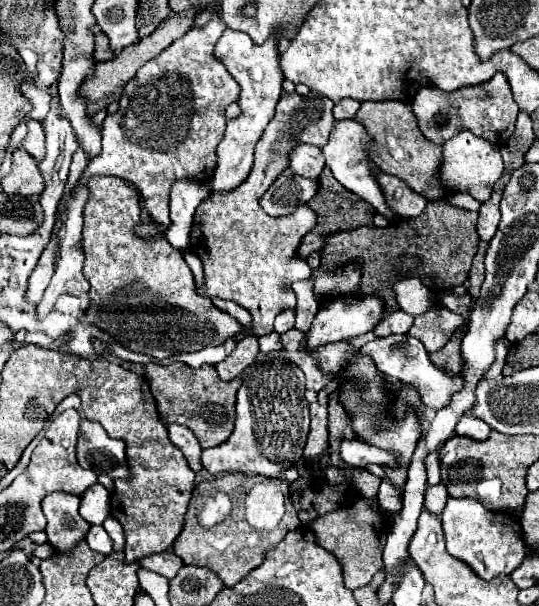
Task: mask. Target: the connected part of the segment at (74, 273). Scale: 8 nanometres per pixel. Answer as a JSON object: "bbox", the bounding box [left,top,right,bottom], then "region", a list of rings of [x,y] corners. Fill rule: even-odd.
{"bbox":[37,186,89,310],"region":[[[79,186],[75,192],[75,198],[67,206],[67,224],[65,224],[65,238],[59,244],[61,246],[61,260],[55,268],[55,274],[51,278],[51,286],[45,290],[43,302],[37,306],[37,310],[51,310],[55,300],[61,294],[81,296],[89,290],[89,282],[81,274],[83,268],[83,256],[81,256],[81,228],[83,228],[83,206],[85,206],[87,190],[85,186]]]}

